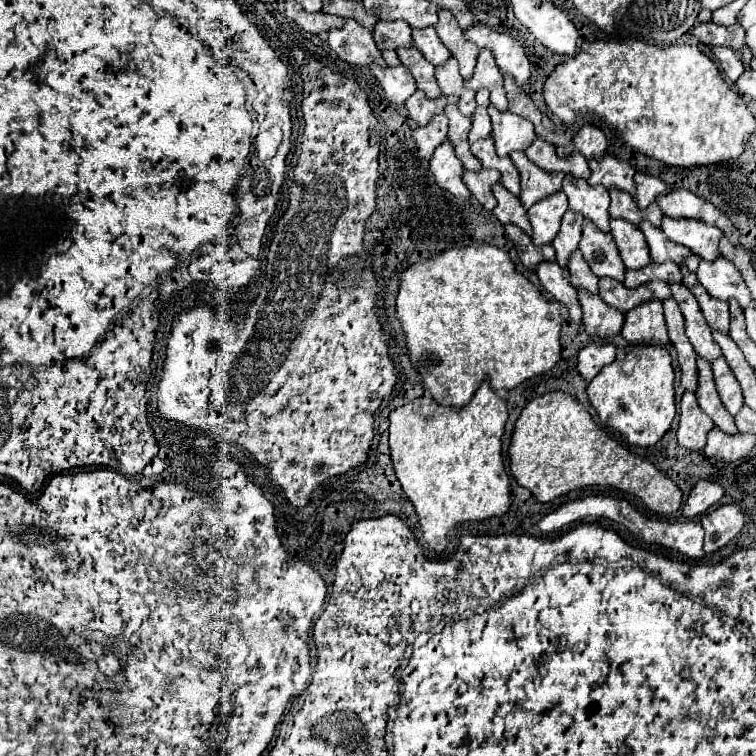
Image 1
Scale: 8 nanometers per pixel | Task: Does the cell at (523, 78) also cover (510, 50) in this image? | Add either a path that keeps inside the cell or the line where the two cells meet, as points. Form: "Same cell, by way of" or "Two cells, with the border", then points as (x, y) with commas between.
Same cell, by way of (522, 77)

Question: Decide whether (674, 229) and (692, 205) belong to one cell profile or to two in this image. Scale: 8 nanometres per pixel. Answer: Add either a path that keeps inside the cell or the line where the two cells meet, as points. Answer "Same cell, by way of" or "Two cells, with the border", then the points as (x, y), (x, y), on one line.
Two cells, with the border (664, 215), (674, 219), (703, 220), (703, 222), (712, 224), (719, 228), (719, 230), (722, 230), (724, 235)

